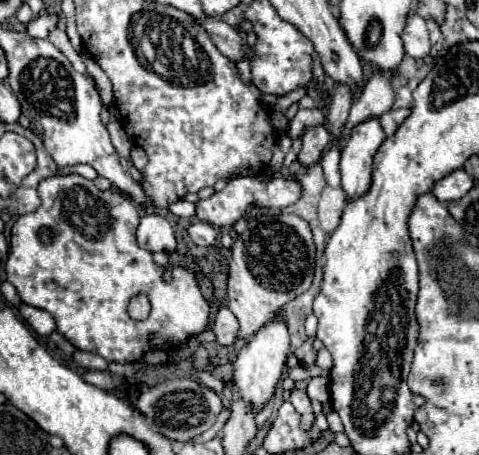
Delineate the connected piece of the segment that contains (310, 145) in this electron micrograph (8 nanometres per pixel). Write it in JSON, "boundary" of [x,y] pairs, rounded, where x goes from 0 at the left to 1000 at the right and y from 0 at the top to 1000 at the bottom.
{"boundary":[[[658,275],[641,284],[641,292],[633,297],[633,327],[624,336],[624,354],[633,363],[662,358],[687,314],[691,314],[691,292],[678,275]]]}

